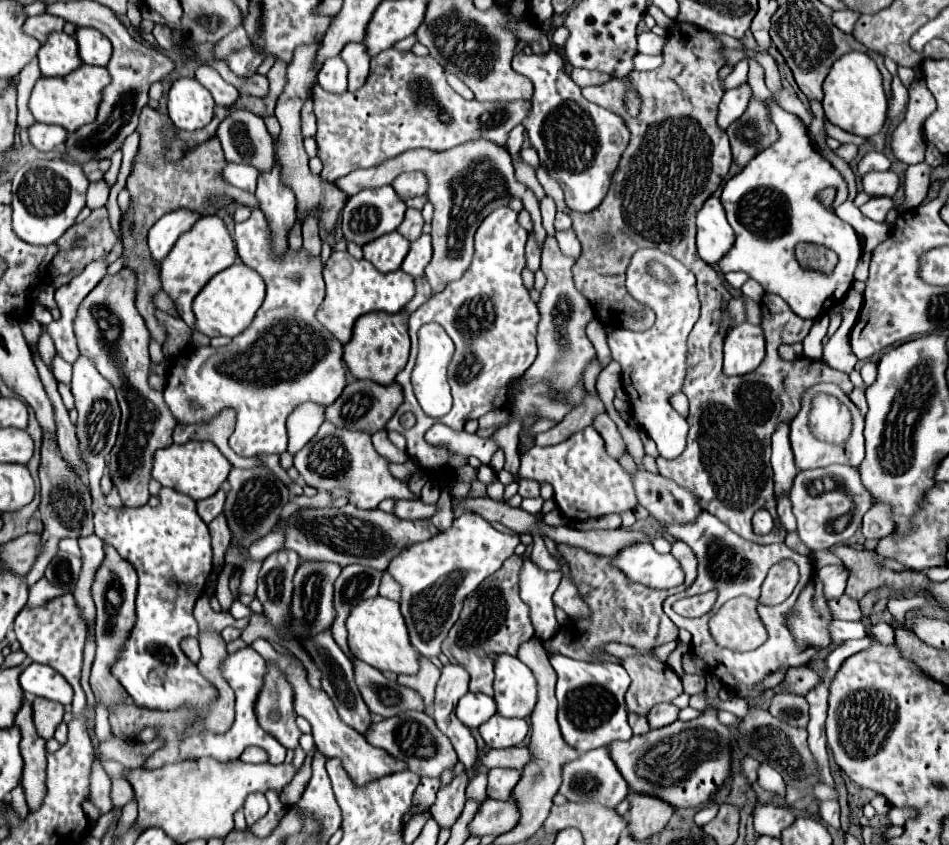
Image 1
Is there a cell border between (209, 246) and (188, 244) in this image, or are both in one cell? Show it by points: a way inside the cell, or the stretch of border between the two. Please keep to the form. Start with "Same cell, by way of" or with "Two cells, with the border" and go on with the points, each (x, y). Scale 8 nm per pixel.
Same cell, by way of (196, 240)

